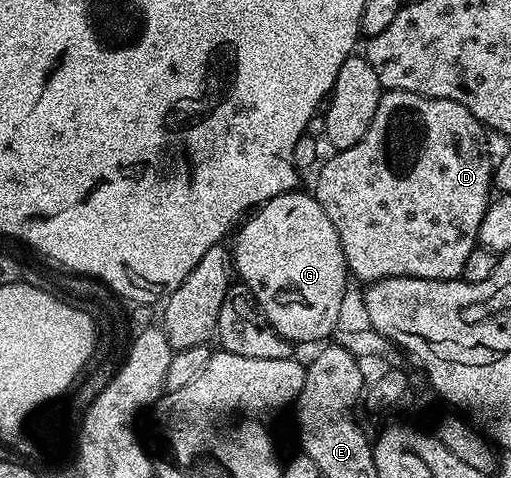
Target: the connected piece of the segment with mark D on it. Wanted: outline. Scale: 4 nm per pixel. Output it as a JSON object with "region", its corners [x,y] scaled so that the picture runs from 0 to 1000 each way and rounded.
{"region":[[[751,188],[750,201],[742,205],[742,218],[738,220],[738,236],[730,236],[730,253],[722,262],[722,270],[714,278],[714,287],[706,287],[706,295],[699,295],[699,303],[691,303],[683,312],[673,316],[656,316],[650,322],[650,333],[634,345],[626,347],[624,377],[616,383],[613,393],[613,406],[616,418],[628,429],[628,437],[636,437],[636,446],[644,454],[644,462],[652,462],[652,479],[659,479],[659,496],[667,504],[671,515],[671,527],[675,529],[675,546],[679,548],[679,565],[689,577],[695,575],[703,584],[712,584],[712,594],[724,596],[734,590],[736,584],[757,584],[763,575],[783,575],[785,579],[800,579],[802,584],[894,584],[900,582],[910,563],[910,538],[918,538],[918,529],[926,529],[926,521],[933,515],[937,504],[937,481],[941,479],[941,454],[949,454],[953,433],[961,425],[965,414],[965,324],[953,318],[953,282],[943,257],[939,257],[933,245],[926,245],[926,236],[918,236],[918,228],[910,228],[910,220],[902,220],[894,211],[879,211],[877,207],[841,207],[830,199],[818,199],[816,195],[793,195],[791,190],[761,190]]]}

